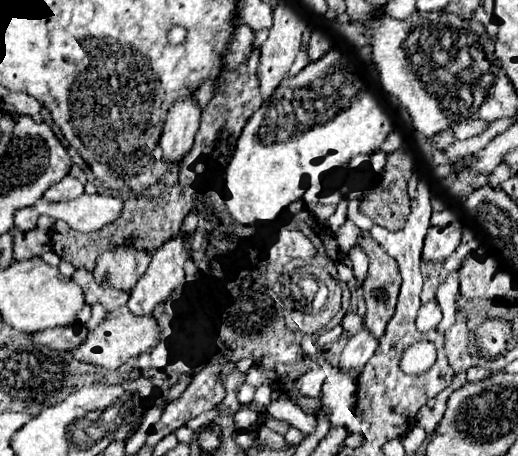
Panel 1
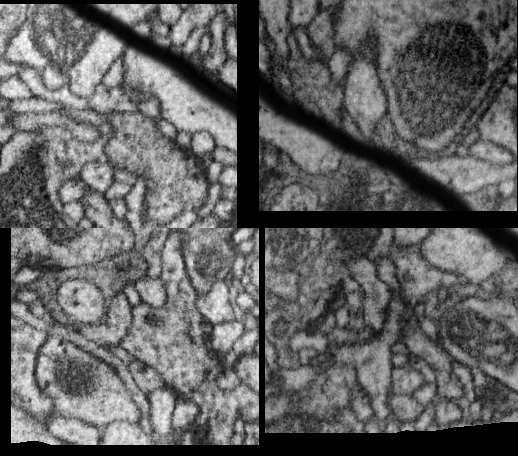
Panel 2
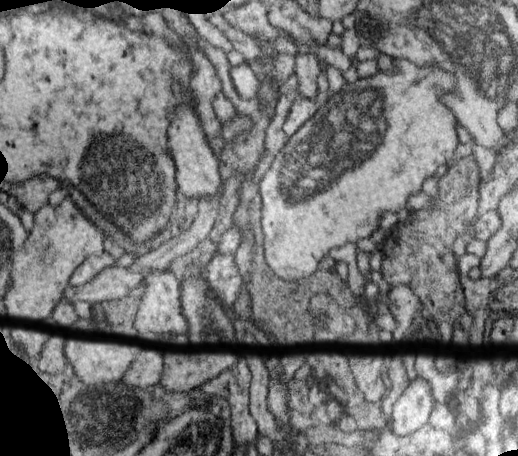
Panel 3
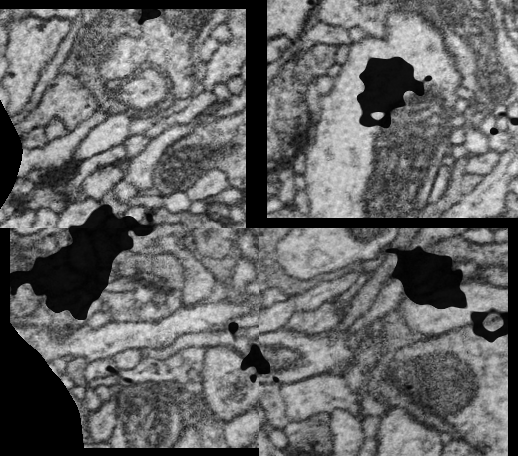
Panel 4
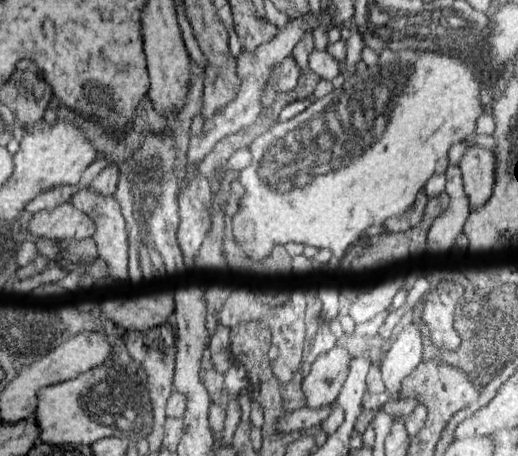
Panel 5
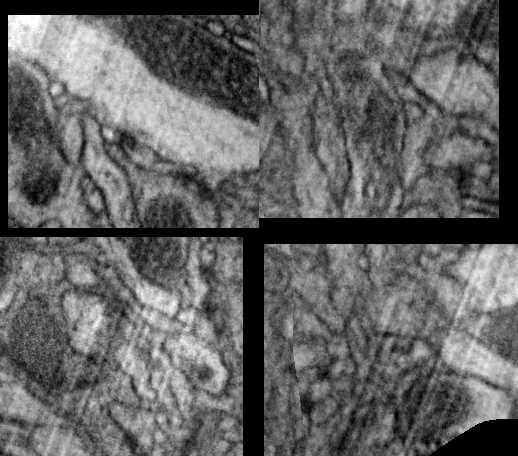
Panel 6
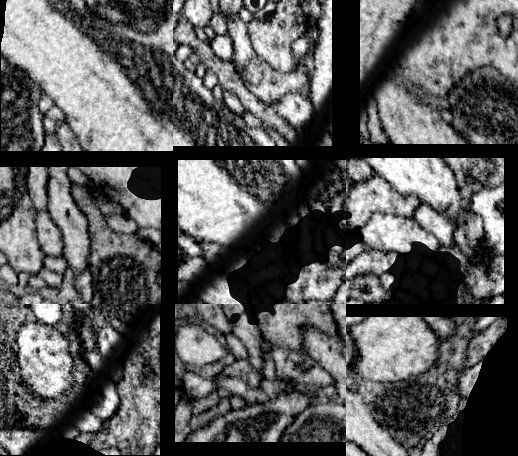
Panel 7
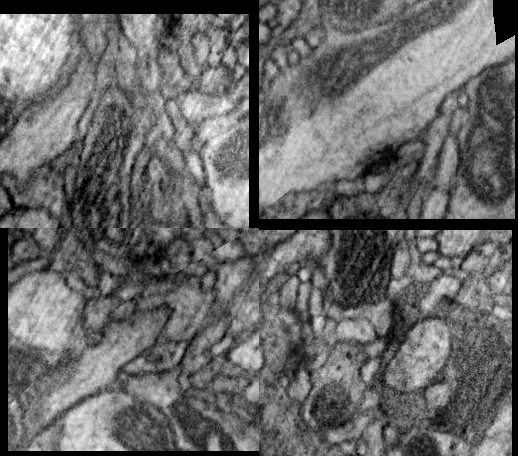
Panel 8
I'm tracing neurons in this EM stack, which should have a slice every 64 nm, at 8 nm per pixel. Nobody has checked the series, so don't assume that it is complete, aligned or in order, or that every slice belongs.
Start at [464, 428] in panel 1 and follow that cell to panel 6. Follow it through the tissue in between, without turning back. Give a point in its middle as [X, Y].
[3, 397]

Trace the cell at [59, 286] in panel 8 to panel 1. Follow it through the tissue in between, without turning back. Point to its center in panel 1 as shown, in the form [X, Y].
[31, 296]

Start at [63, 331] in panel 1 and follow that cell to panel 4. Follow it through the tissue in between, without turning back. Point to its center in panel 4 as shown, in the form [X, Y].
[238, 432]

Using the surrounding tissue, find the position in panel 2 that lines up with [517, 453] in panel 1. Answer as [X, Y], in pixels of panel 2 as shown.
[51, 417]

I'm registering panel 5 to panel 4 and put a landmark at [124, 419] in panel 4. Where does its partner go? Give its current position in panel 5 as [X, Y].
[114, 423]

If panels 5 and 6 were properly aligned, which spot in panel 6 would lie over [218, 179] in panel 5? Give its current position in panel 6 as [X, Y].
[304, 119]

